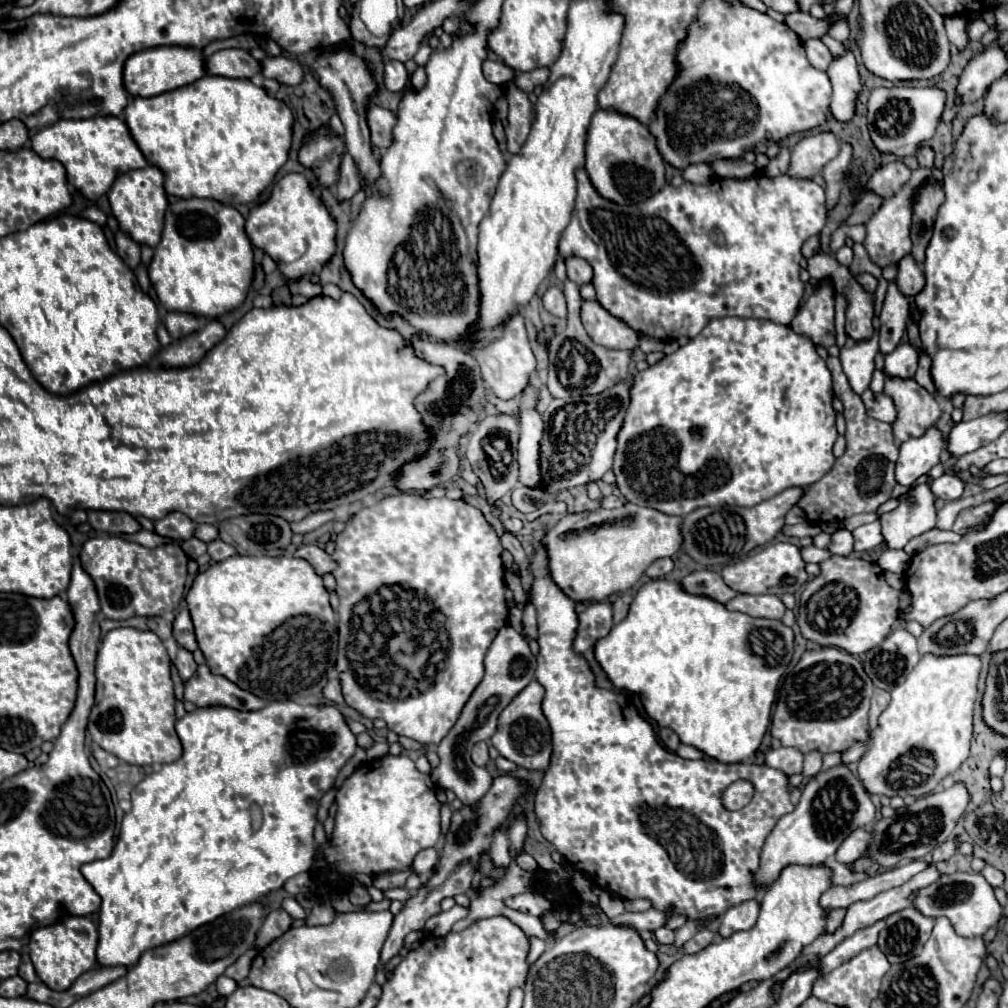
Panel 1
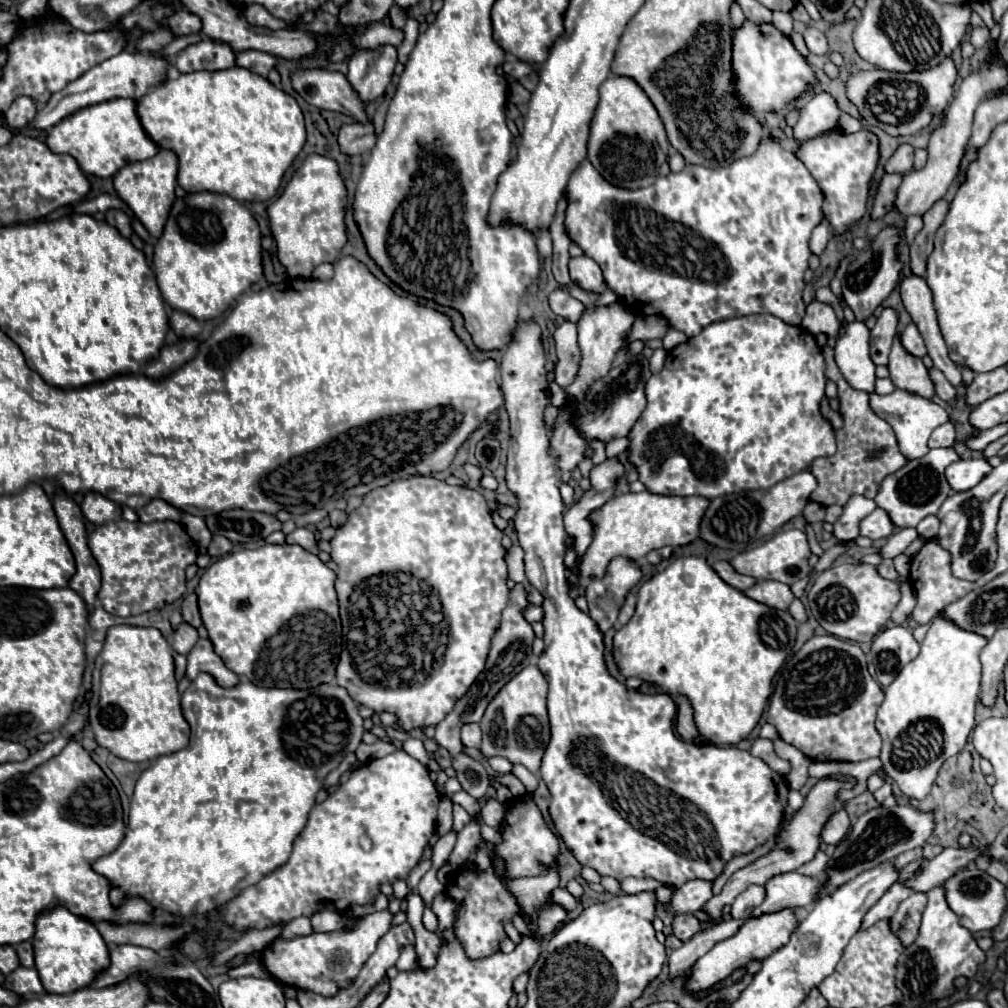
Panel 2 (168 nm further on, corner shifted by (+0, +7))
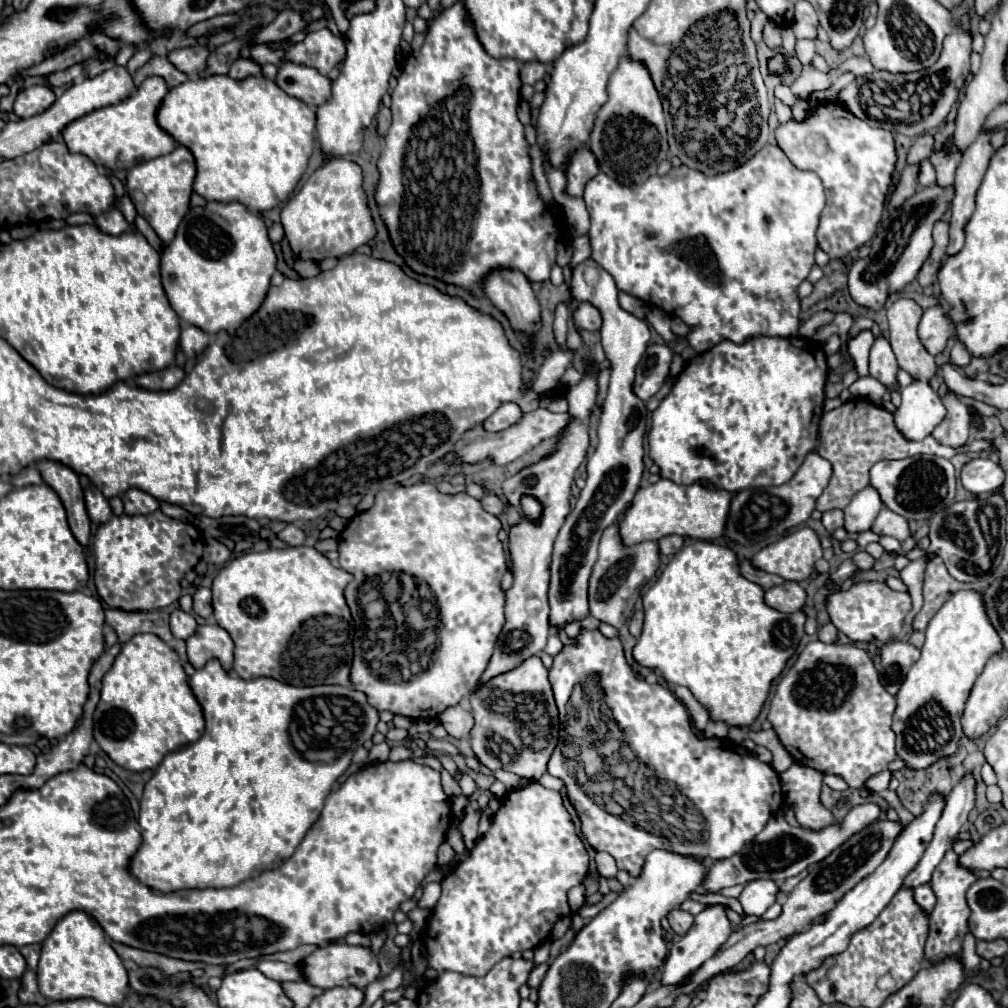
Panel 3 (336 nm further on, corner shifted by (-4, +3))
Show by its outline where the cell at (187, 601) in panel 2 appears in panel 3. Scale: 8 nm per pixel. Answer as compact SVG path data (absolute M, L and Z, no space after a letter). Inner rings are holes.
M197 588L193 594L193 610L201 618L211 618L213 616L213 606L211 606L211 588Z

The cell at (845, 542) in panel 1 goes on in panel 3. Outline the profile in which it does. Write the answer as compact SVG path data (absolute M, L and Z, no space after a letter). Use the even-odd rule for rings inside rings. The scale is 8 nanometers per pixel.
M873 486L859 490L845 506L845 530L849 534L861 534L869 530L883 506L885 504L881 502L879 492Z

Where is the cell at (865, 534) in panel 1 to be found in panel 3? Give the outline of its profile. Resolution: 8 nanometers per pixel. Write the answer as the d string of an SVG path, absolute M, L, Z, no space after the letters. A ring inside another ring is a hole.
M883 508L879 512L879 516L875 518L875 524L873 524L871 530L875 534L879 534L879 536L885 534L885 536L897 538L901 544L907 544L907 550L911 550L915 546L915 538L913 538L913 534L909 530L907 520L903 516L899 516L899 514L895 514L889 508Z

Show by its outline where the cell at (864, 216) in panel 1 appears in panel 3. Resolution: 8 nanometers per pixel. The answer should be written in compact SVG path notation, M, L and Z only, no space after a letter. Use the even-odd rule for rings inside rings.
M915 164L905 166L901 182L897 184L897 188L895 188L895 192L893 192L891 200L889 200L889 204L893 208L899 208L907 198L911 198L915 194L915 190L917 190L917 174L919 174L919 166L915 166Z

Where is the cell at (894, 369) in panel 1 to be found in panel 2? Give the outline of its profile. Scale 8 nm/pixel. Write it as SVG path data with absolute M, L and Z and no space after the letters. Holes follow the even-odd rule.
M909 324L909 326L907 326L903 332L901 332L899 340L901 340L903 348L905 348L905 350L907 350L911 356L923 358L923 356L927 354L927 348L925 348L925 344L923 344L923 338L919 336L919 332L917 332L915 324Z

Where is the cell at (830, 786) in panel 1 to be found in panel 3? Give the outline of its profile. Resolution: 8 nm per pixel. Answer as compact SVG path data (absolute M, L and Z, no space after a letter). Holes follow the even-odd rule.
M711 906L707 910L703 910L701 914L695 916L693 926L689 928L689 932L673 942L669 956L663 962L663 970L661 970L661 986L679 986L683 984L691 974L695 974L711 956L715 956L715 952L727 942L731 934L731 924L725 916L725 906Z

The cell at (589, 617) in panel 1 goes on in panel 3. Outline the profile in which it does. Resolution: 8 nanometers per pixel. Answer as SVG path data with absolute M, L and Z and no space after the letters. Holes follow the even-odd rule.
M631 502L623 508L623 512L617 516L617 520L607 526L601 534L599 540L599 558L591 570L591 580L589 580L589 608L591 608L591 616L595 616L601 622L607 622L615 628L621 628L633 614L633 606L637 602L637 598L641 596L643 586L655 576L657 568L659 568L659 544L653 540L647 542L639 542L639 544L631 544L625 546L619 534L621 522L625 512L629 510Z

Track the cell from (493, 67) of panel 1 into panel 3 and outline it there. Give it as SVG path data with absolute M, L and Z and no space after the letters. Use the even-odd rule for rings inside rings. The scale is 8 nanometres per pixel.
M527 62L521 64L521 82L523 84L535 84L537 80L543 80L547 74L547 64L543 62Z

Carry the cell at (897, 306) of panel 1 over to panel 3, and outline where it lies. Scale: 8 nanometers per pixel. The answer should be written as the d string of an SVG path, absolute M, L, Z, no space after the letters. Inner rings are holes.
M879 336L871 348L871 356L869 356L869 370L871 376L875 380L879 380L889 392L901 392L899 384L897 384L897 360L895 354L891 350L891 344Z

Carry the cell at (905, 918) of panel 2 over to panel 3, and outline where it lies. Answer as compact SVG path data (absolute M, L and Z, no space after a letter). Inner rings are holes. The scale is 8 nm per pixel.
M929 884L917 886L917 888L915 888L915 900L917 900L917 904L923 908L923 912L929 914L929 912L933 910L933 906L935 906L935 894L933 894L931 886L929 886Z

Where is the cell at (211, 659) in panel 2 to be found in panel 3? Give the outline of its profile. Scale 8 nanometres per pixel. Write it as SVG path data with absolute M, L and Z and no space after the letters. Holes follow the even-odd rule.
M203 624L193 636L187 638L187 656L195 668L201 668L211 656L231 670L233 664L233 640L219 624Z

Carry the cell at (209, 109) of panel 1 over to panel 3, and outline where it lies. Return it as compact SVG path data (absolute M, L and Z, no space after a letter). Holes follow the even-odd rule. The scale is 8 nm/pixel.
M209 76L209 78L197 78L197 80L187 80L177 88L171 88L171 92L165 96L159 112L157 112L157 120L161 120L161 128L167 130L177 144L187 146L197 162L197 178L193 184L193 190L203 196L205 200L217 200L217 202L241 202L247 210L251 212L265 212L275 208L277 204L285 202L289 198L289 194L295 190L295 186L299 184L309 158L315 150L315 110L309 108L307 104L303 104L301 100L295 100L293 96L287 96L273 80L265 78L265 76L249 76L245 80L233 80L229 76Z

